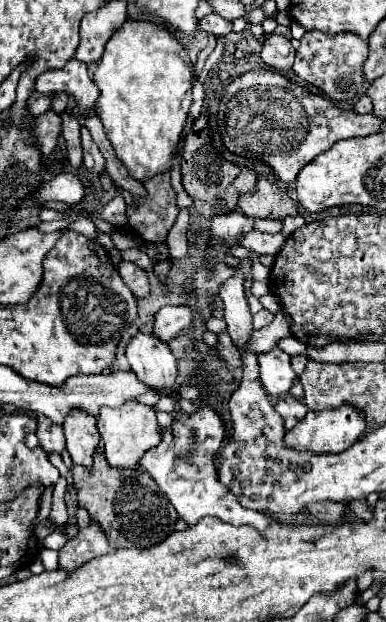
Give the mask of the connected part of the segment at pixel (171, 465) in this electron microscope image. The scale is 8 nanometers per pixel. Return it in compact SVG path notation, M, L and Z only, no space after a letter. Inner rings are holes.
M207 405L195 409L193 413L185 413L181 409L175 409L173 413L177 419L173 419L171 427L161 427L161 445L145 451L145 457L141 457L141 469L147 471L165 491L167 499L187 525L195 525L205 515L211 515L231 525L253 525L263 533L273 519L259 511L241 507L233 493L229 493L217 477L215 459L219 455L221 441L225 439L225 425L219 413Z

